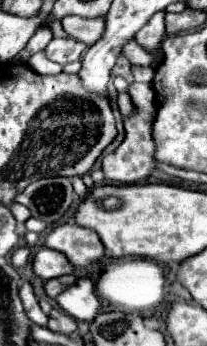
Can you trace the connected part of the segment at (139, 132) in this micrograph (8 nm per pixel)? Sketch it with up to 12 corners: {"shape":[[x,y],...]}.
{"shape":[[131,83],[137,115],[125,141],[103,159],[105,179],[135,183],[153,169],[155,93]]}

